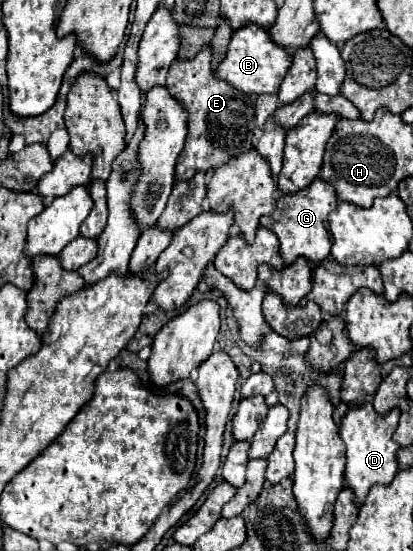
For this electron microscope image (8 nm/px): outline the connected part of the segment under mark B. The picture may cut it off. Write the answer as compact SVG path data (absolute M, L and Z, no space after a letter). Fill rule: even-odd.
M245 25L243 29L237 29L227 45L227 55L215 69L215 77L221 81L227 81L235 89L247 93L247 95L261 95L261 93L277 93L285 73L289 71L291 55L285 53L285 49L275 49L273 41L269 41L269 33L261 29L259 25Z

